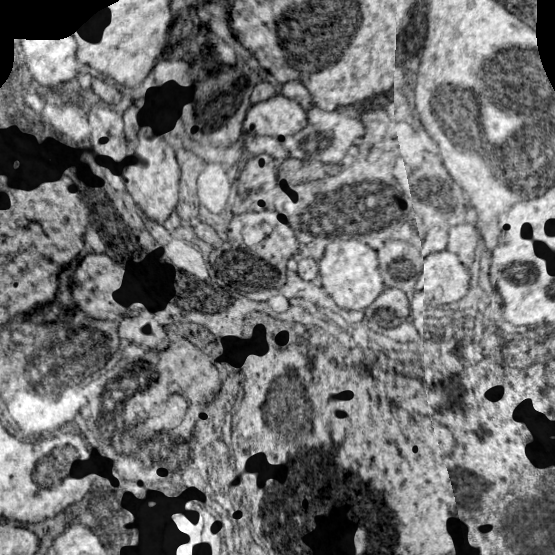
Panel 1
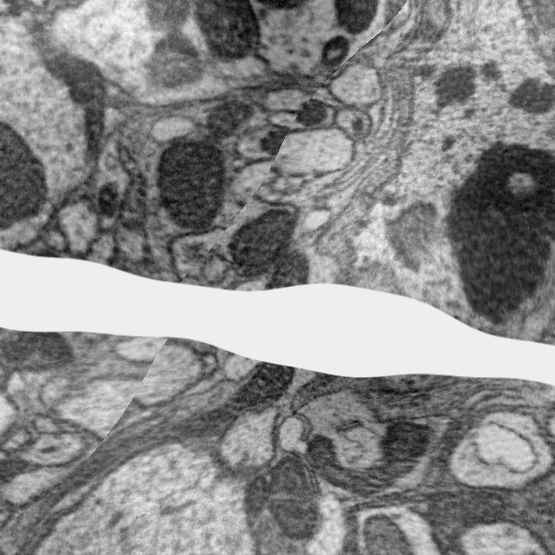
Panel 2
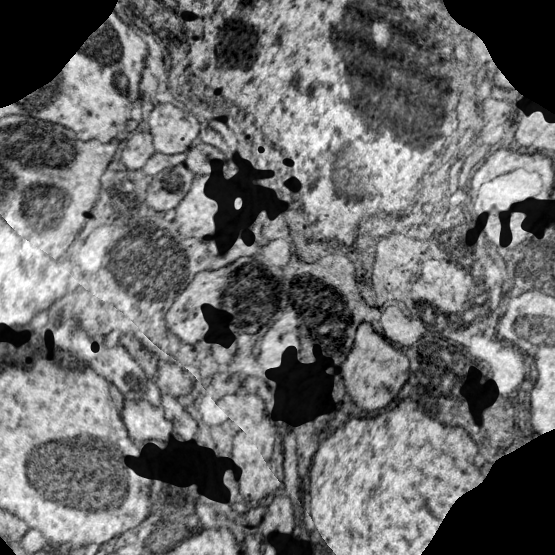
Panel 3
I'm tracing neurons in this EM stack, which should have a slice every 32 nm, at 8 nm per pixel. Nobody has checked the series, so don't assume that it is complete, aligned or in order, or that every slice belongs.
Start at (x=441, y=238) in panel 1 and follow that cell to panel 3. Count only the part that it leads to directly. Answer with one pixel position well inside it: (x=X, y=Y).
(x=157, y=163)

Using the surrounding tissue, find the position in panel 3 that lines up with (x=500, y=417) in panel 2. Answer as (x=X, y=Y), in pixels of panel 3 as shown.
(x=483, y=175)

